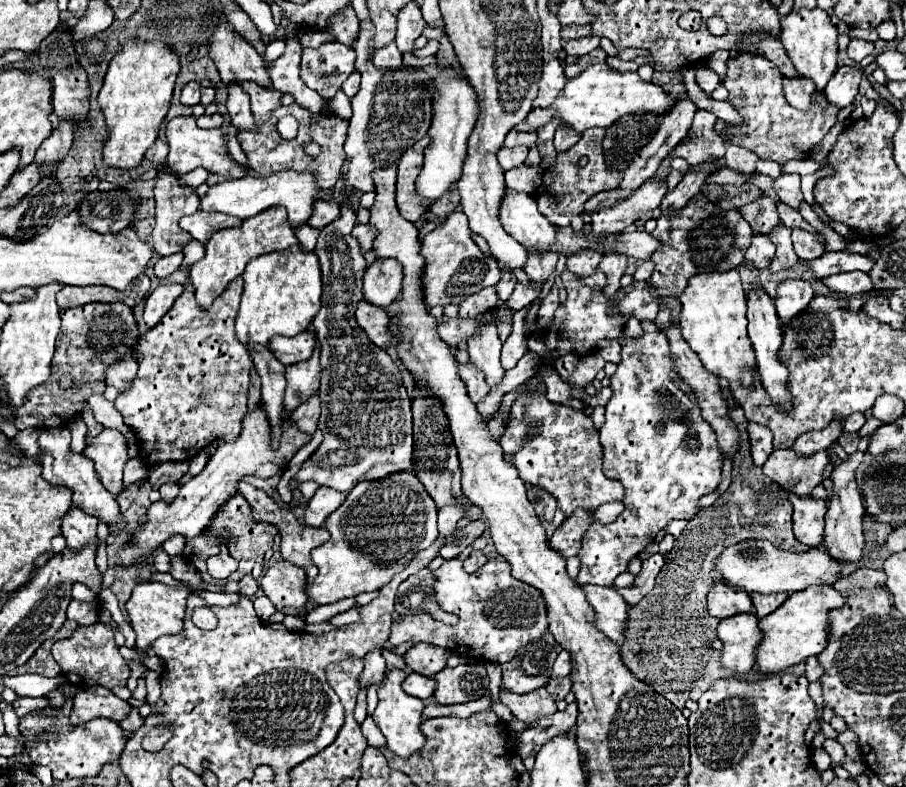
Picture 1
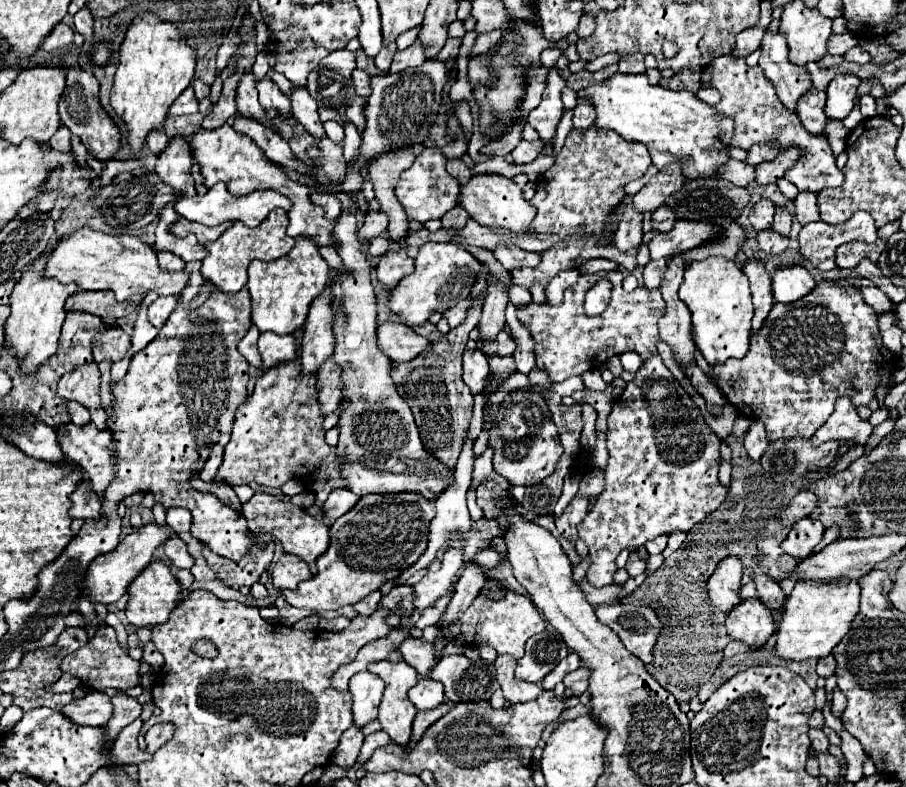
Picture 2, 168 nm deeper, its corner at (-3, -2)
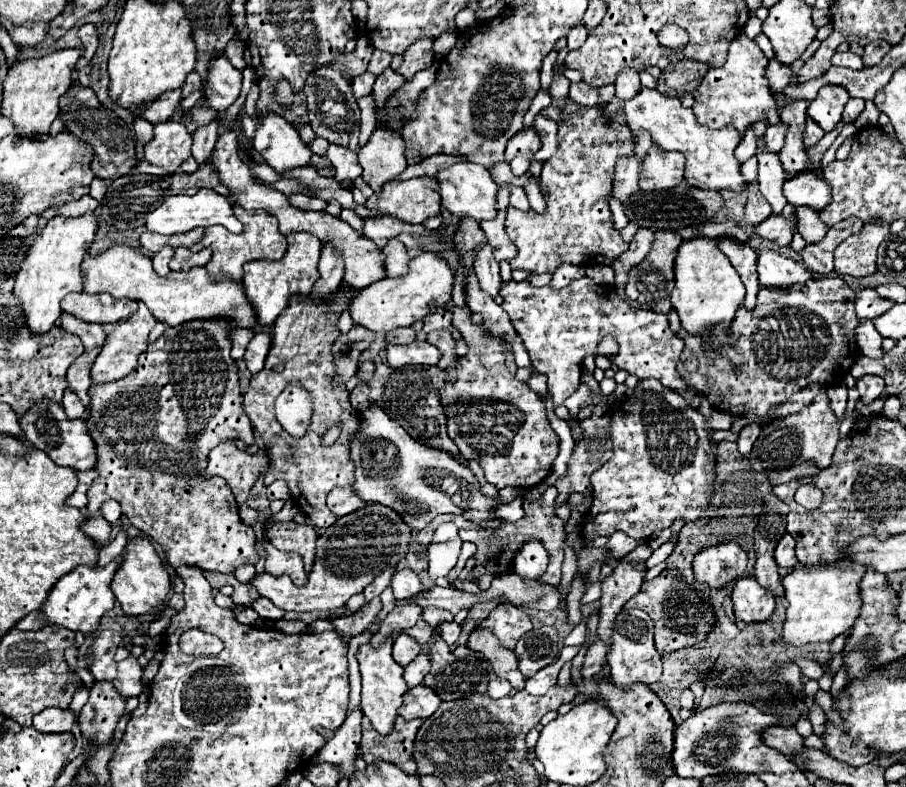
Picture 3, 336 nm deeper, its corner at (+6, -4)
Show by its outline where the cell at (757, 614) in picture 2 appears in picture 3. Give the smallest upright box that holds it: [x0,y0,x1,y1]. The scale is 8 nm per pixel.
[731,576,775,622]

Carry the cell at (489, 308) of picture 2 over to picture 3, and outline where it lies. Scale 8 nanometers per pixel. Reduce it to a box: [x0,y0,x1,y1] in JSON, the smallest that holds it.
[473,244,501,296]

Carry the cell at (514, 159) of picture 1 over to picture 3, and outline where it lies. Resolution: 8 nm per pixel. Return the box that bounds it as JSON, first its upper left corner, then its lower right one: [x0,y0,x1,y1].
[505,128,541,160]

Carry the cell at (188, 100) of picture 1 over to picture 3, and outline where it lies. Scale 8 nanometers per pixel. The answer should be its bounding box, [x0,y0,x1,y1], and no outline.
[139,90,181,124]

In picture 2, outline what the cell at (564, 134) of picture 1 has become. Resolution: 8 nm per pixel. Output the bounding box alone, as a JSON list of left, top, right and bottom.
[572,102,596,132]

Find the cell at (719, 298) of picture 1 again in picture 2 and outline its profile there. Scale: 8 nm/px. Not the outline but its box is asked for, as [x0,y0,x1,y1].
[680,258,754,366]

